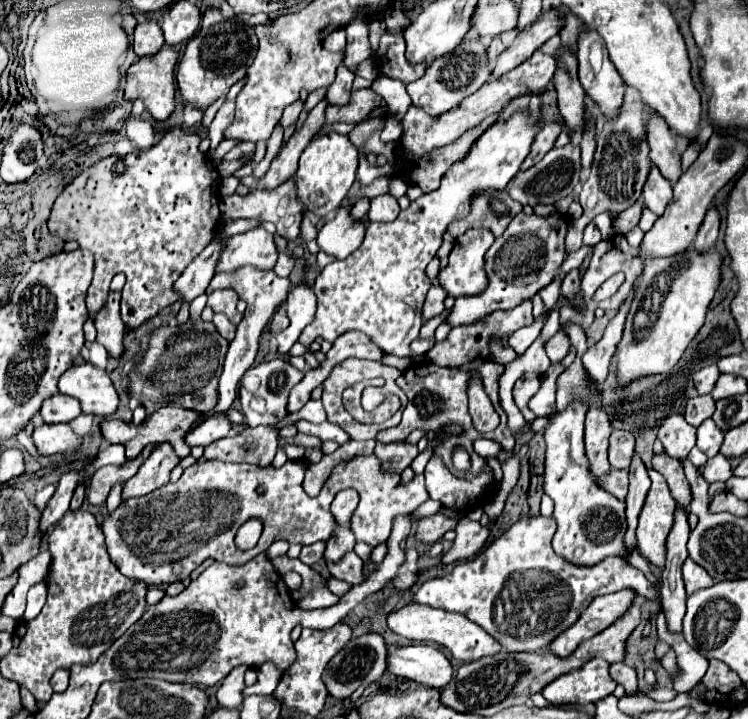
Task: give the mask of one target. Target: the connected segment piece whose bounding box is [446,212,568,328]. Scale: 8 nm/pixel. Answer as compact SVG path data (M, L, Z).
M520 212L506 232L494 240L490 250L486 252L486 272L488 272L488 288L484 294L474 298L456 298L454 306L446 314L446 324L450 328L466 326L478 322L480 318L496 312L518 306L524 300L530 300L540 288L548 286L556 274L560 264L564 262L564 236L568 228L568 218L562 214L552 216L526 216Z

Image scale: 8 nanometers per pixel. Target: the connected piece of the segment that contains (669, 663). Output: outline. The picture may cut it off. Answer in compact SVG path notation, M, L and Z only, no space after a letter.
M670 650L662 660L662 666L664 666L664 670L668 672L670 677L676 678L680 676L680 670L678 670L678 664L676 664L676 656L674 656L674 650Z

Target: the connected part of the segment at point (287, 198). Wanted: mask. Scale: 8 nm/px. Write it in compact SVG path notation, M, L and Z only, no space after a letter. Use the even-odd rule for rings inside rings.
M294 180L284 182L282 186L278 186L272 192L266 190L252 190L246 196L240 194L232 194L232 196L222 196L220 202L220 214L222 218L228 220L238 220L238 218L254 218L254 220L266 220L266 222L274 222L276 232L286 238L286 240L296 240L300 236L300 220L302 220L302 210L304 206L298 202L296 198L296 186Z

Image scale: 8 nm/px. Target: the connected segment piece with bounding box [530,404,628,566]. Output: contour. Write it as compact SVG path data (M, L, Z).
M572 404L550 422L545 417L537 417L536 422L530 424L532 432L544 432L548 446L544 460L544 492L554 500L554 520L558 524L552 546L558 556L564 556L576 566L596 566L596 562L608 556L624 558L624 534L628 528L626 504L602 490L588 470L588 460L584 456L586 410L588 406L584 404Z

